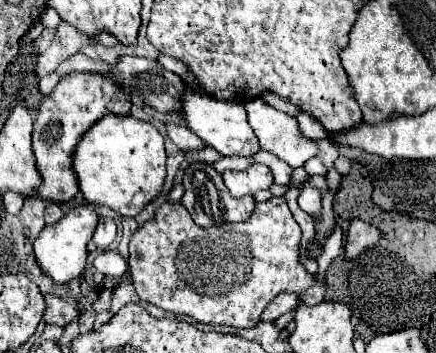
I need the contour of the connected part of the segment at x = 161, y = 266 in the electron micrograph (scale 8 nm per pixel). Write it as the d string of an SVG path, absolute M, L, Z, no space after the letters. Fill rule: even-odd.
M272 197L266 203L258 203L252 217L240 223L224 223L220 227L198 227L186 207L182 203L164 203L156 217L144 223L130 239L130 257L128 265L132 271L134 289L140 299L176 313L192 317L198 323L214 323L214 325L230 325L236 329L252 329L258 325L262 311L270 305L270 301L282 293L292 291L300 295L308 289L316 277L308 275L298 259L302 231L294 221L286 199Z

